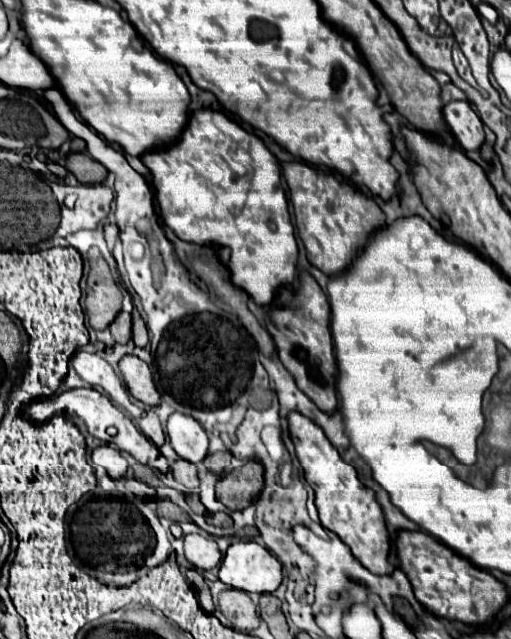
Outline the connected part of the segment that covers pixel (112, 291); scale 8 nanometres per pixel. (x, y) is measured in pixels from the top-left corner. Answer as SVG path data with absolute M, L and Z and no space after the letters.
M95 246L89 250L89 264L91 268L85 288L85 314L91 328L105 330L121 312L123 294L115 284L105 258Z

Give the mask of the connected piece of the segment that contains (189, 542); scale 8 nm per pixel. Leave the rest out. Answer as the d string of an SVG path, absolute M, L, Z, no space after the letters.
M187 534L187 536L183 536L183 542L185 542L185 558L193 566L203 568L203 570L211 570L211 568L219 566L221 552L217 548L215 538L209 540L199 534Z

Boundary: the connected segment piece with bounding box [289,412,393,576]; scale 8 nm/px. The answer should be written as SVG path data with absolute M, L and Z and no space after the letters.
M291 412L289 434L295 444L297 458L305 470L305 480L315 490L315 506L319 510L321 524L335 532L369 572L377 576L389 576L393 572L393 566L389 564L391 534L387 530L381 504L375 500L375 492L359 482L355 468L339 456L335 446L313 420L301 416L299 412Z

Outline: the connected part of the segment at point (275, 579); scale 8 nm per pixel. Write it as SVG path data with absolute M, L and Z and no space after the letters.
M235 542L223 556L219 580L243 592L275 592L283 580L282 564L257 542Z

